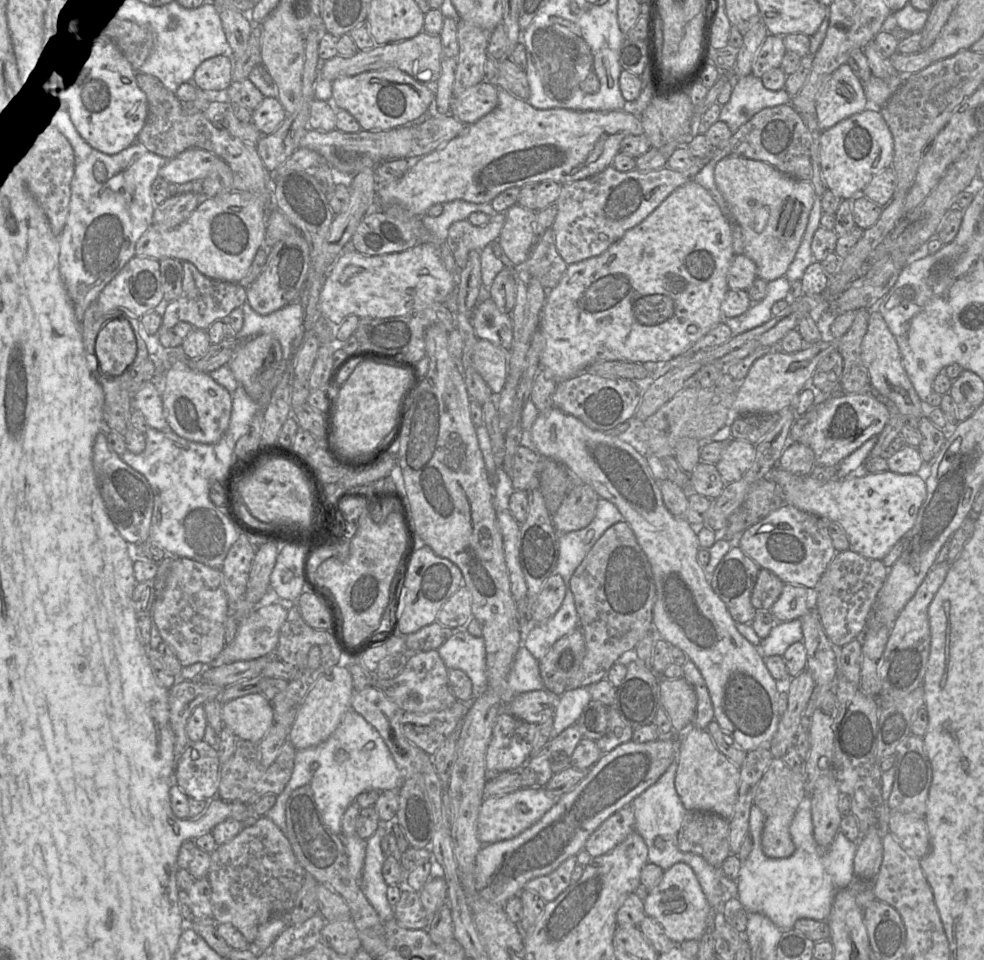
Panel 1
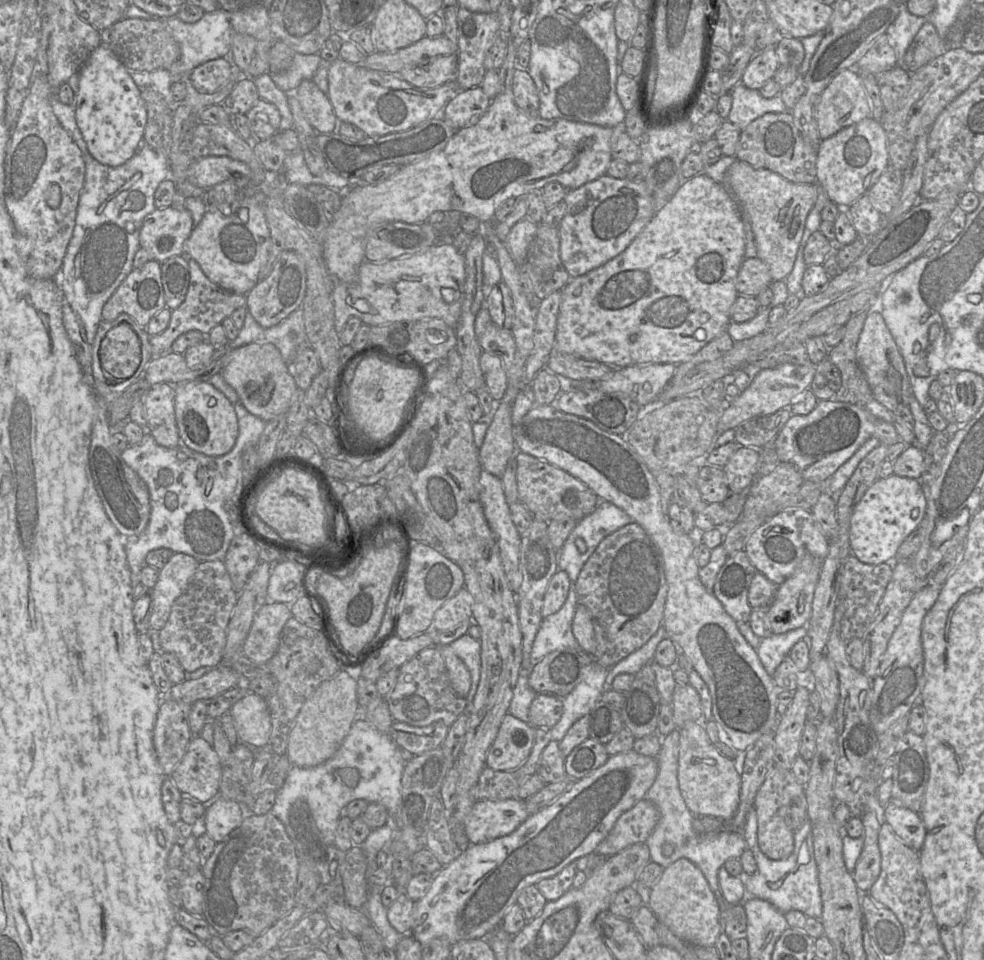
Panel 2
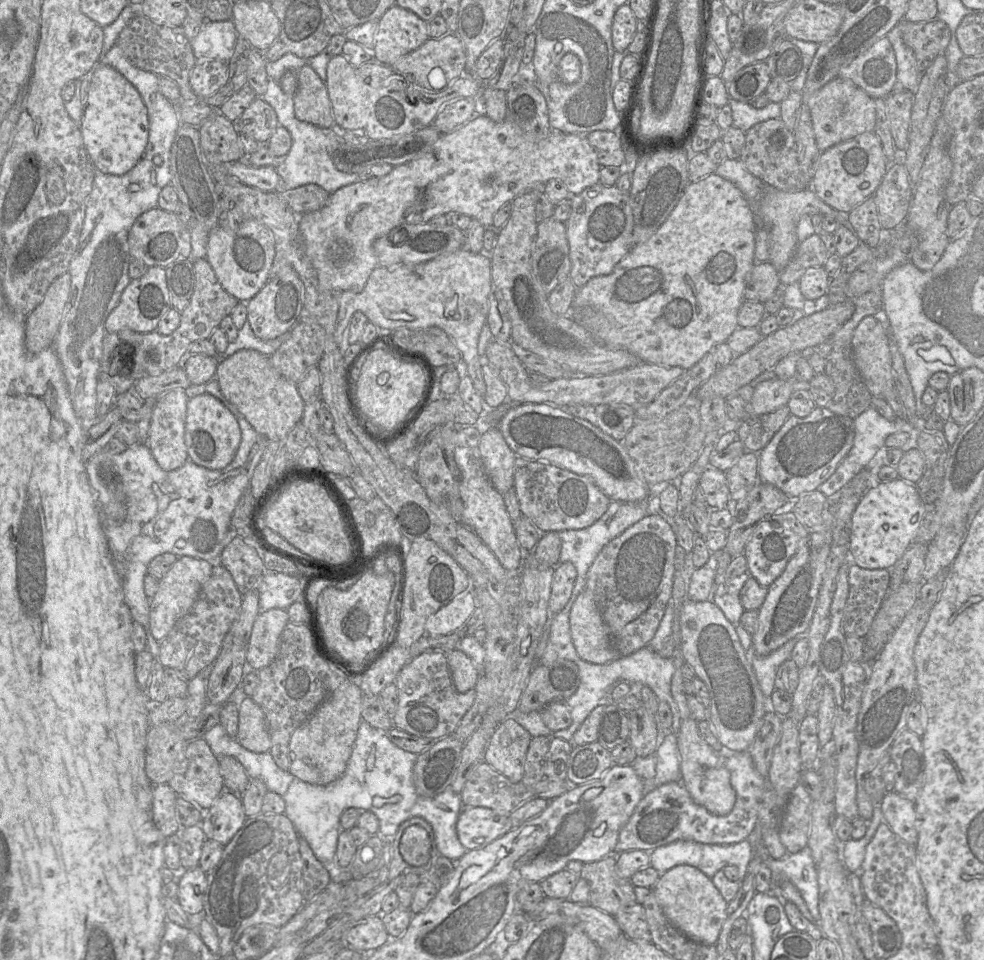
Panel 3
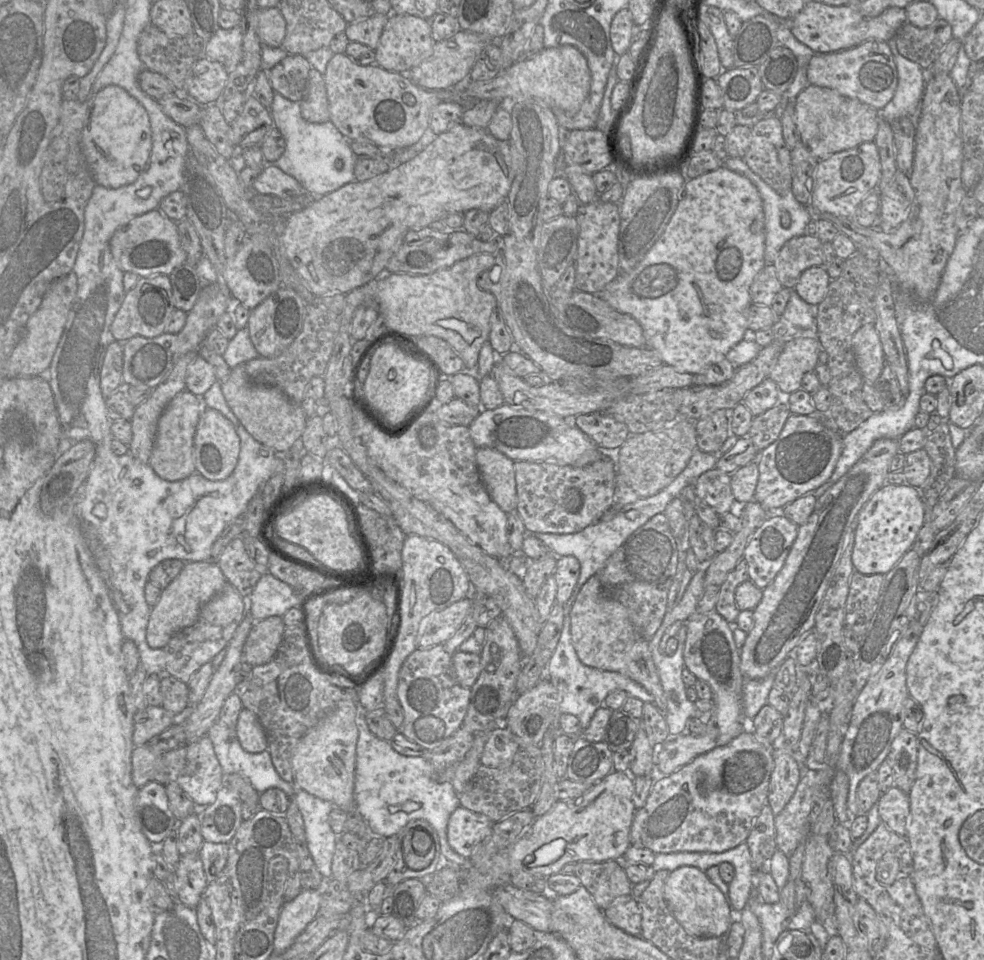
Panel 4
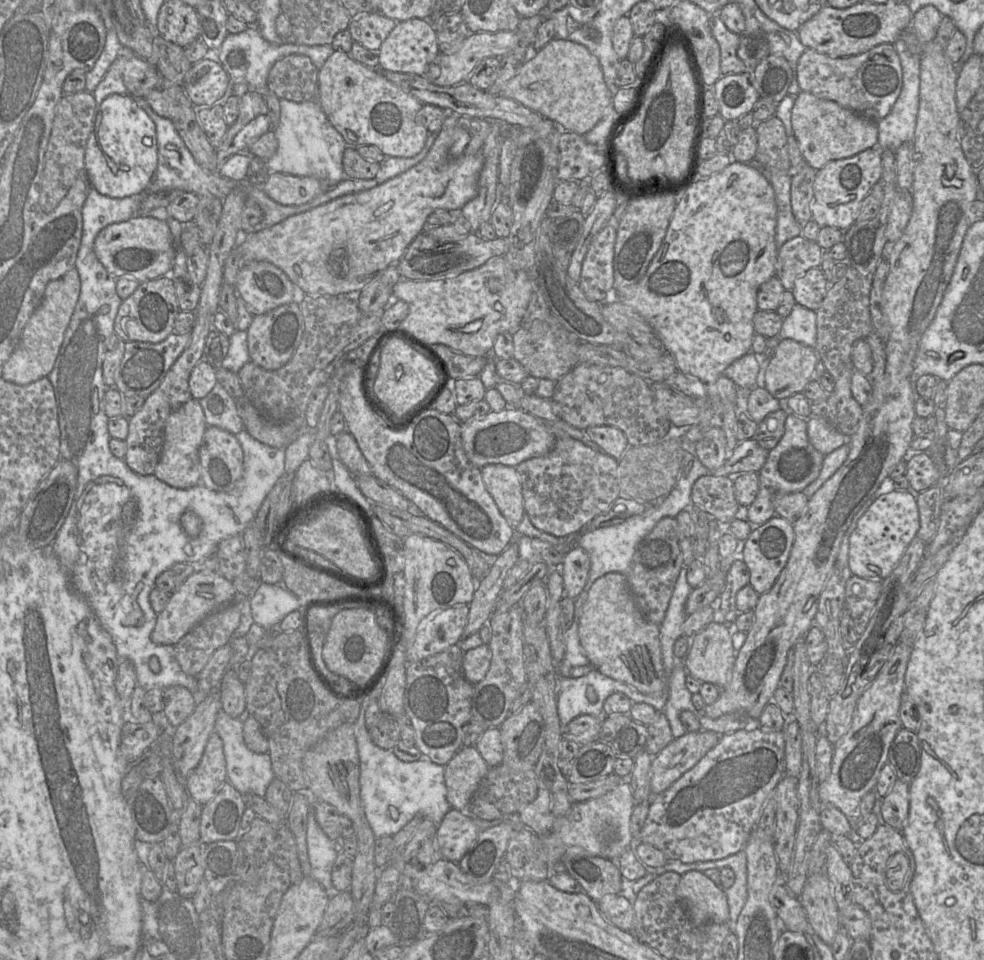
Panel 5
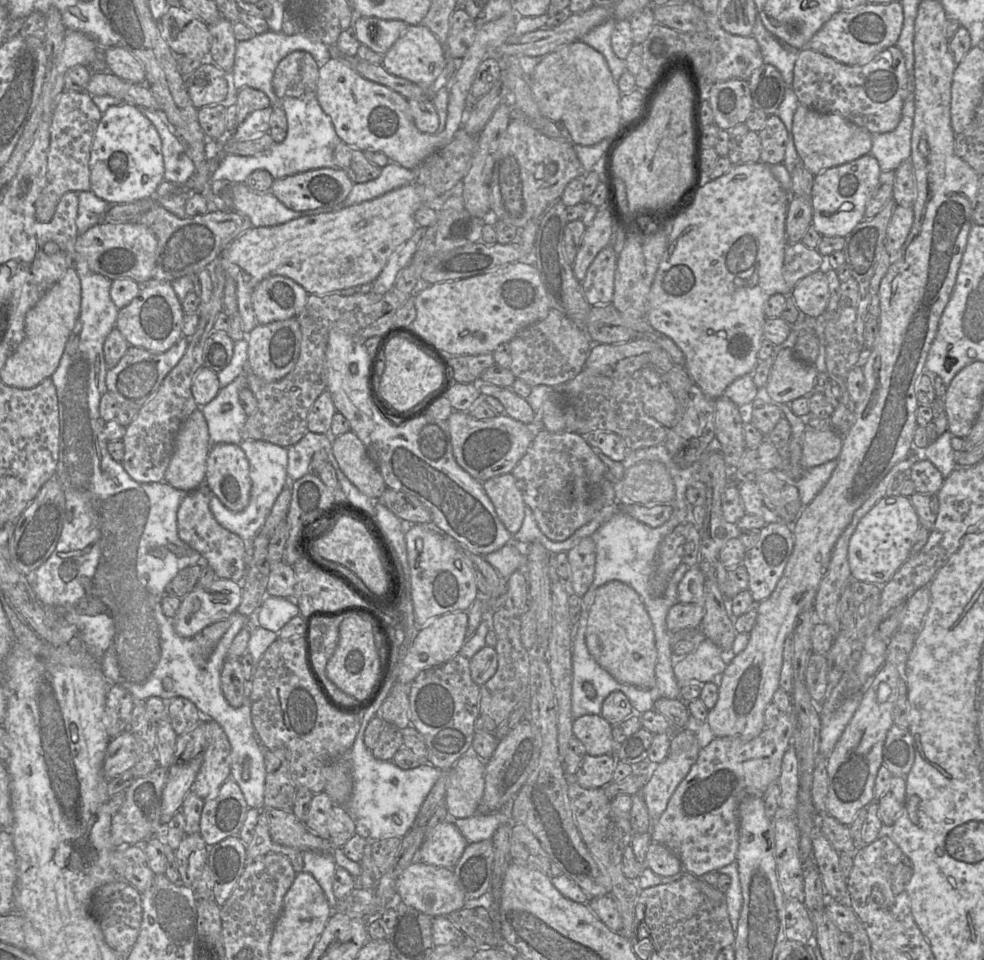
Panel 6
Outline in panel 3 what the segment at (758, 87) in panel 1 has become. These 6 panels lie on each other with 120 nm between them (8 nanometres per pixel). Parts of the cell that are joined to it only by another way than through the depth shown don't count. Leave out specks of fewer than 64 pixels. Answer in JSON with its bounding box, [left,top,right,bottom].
[729,97,781,132]

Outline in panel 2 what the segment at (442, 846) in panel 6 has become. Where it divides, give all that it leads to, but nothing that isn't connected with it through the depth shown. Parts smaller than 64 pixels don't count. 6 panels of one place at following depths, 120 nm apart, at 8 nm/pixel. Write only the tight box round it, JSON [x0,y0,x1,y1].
[464,800,529,844]

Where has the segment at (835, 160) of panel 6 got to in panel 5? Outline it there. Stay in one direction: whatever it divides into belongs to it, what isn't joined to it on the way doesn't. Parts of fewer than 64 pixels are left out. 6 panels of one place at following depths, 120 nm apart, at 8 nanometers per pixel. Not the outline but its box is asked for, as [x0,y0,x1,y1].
[791,91,877,170]

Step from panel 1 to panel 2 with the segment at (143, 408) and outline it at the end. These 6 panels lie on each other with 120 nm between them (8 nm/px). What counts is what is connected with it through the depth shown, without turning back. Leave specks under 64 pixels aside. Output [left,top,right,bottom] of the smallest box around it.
[141,383,182,448]

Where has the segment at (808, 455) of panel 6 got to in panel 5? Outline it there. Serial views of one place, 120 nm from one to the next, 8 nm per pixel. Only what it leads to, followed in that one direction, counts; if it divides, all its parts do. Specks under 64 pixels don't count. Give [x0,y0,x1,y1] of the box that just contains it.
[807,417,848,455]

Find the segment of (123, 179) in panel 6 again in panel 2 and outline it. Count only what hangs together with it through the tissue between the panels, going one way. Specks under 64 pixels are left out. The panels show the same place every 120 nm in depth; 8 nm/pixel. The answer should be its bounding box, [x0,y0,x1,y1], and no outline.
[72,45,147,167]

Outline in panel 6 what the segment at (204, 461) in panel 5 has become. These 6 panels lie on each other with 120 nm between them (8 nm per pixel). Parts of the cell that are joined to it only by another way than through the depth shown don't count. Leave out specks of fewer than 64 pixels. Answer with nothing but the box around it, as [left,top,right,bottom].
[205,445,252,512]

